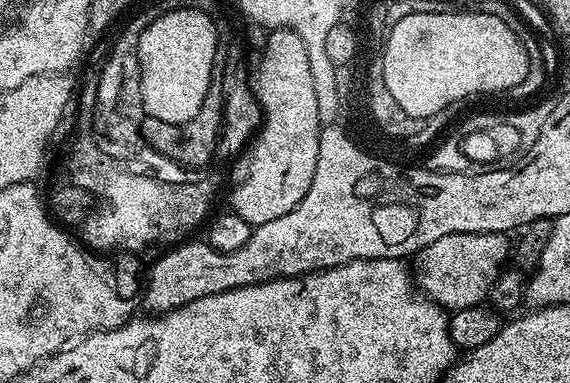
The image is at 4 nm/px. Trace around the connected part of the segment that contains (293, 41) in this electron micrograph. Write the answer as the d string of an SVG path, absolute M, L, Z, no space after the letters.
M276 28L268 31L266 36L267 41L263 44L263 57L259 60L259 69L257 69L256 72L254 69L253 72L253 87L255 96L259 100L260 106L263 108L263 123L246 151L230 165L230 168L232 167L230 211L235 212L241 218L245 218L245 222L249 222L253 226L256 224L264 224L265 222L273 222L273 218L281 218L281 214L289 214L289 210L293 210L297 206L297 202L301 202L301 198L305 198L305 194L313 182L313 174L317 170L319 133L321 131L319 115L317 114L317 98L313 91L313 70L309 70L309 53L305 51L305 42L301 38L301 34L297 34L288 28Z

